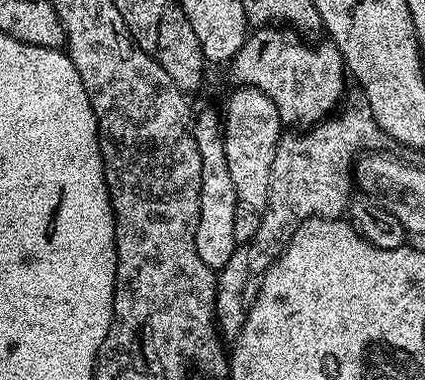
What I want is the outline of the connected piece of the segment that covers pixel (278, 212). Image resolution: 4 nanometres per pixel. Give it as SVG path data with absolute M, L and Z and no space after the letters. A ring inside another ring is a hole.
M355 94L348 100L345 101L346 109L344 104L333 118L313 125L309 130L299 131L299 136L283 135L278 144L276 162L272 162L268 202L260 213L260 230L256 230L256 238L246 244L239 244L232 258L228 258L228 266L224 266L217 273L214 319L223 337L237 338L240 334L250 308L260 294L264 274L286 247L291 234L313 216L336 220L349 209L352 199L351 165L363 149L377 149L378 140L383 139L383 134L365 96ZM362 144L366 148L362 148Z

